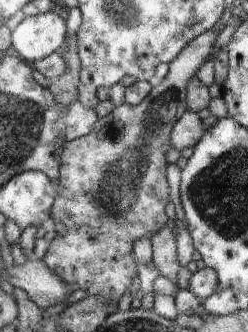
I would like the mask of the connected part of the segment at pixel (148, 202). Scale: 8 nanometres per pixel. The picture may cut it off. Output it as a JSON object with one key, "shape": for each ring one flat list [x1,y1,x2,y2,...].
{"shape":[[219,27,217,31,209,30,209,33,202,33,189,44,189,49,185,47,184,51,180,52,180,55,177,56,173,62,169,63,169,72,166,77,160,80,158,85,152,86,149,95,145,97,141,103,135,106,127,103,115,106,115,109,113,109,111,113,108,113,105,117,99,117,95,127,87,135,64,144,60,157,60,175,56,181,55,205,52,206,52,211,50,213,50,216,53,218,53,223,55,223,55,231,57,234,51,241,42,260,45,265,47,265,47,269,51,269,51,273,57,273,57,277,63,279,63,283,67,281,67,285,72,285,73,291,85,291,87,295,105,297,107,301,113,301,113,305,115,305,117,309,119,297,131,287,133,275,137,273,137,265,133,263,133,253,131,253,135,241,139,241,139,239,143,239,143,237,150,238,153,233,156,233,159,229,167,225,169,219,167,219,165,207,167,207,167,203,169,203,169,193,167,193,167,181,165,181,165,169,167,169,167,159,165,159,165,155,167,155,167,151,169,151,169,139,172,139,173,127,175,127,177,121,181,120,181,117,187,110,187,89,189,81,195,76,197,69,211,57,213,45,215,45,215,39,217,39,220,30,221,27]]}

